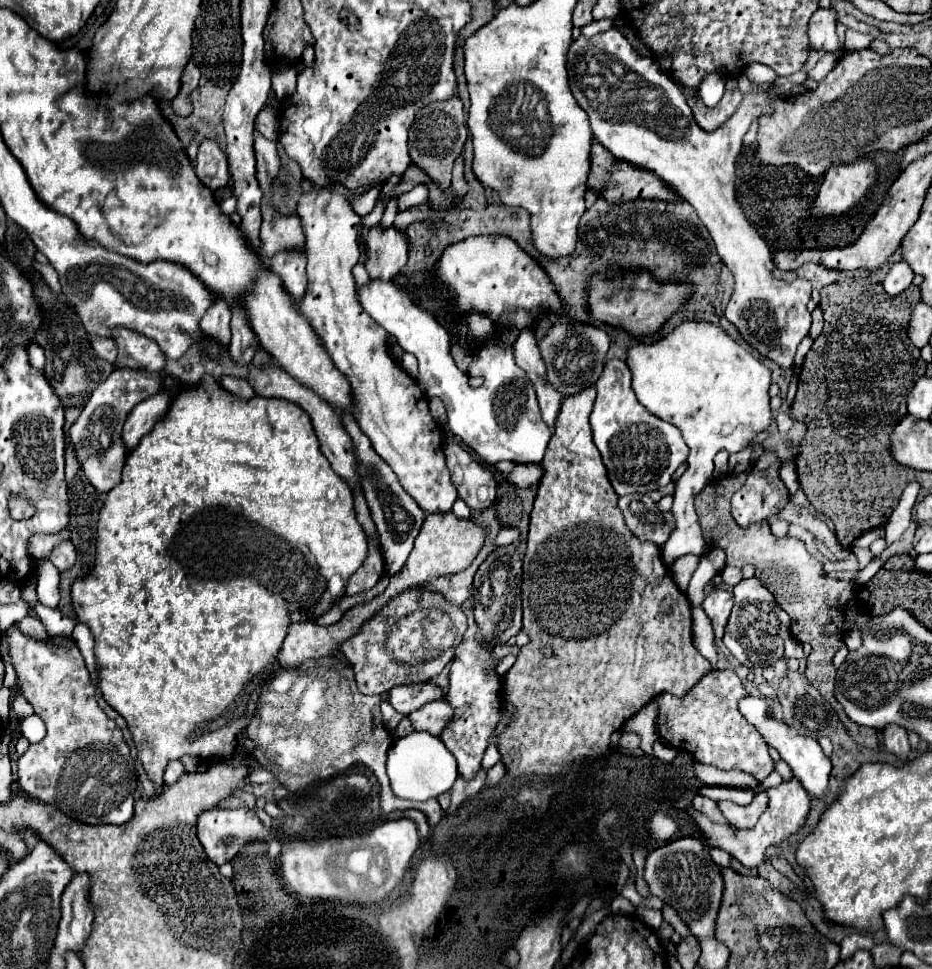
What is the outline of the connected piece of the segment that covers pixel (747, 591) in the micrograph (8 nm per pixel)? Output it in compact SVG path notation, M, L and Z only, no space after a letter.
M743 579L735 589L735 607L729 615L723 643L731 655L745 667L757 669L773 665L783 657L783 641L791 637L791 617L777 605L775 597L757 579Z

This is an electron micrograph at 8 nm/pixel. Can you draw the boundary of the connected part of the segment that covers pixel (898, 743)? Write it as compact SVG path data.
M889 725L887 729L883 729L883 743L885 743L885 749L891 751L895 757L909 761L911 747L907 741L907 731L903 727L897 727L897 725L891 727Z

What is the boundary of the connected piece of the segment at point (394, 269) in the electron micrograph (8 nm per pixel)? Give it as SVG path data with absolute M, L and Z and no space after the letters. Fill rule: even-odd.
M381 223L373 225L373 227L363 227L361 229L361 239L363 239L363 245L361 245L361 255L363 255L363 263L369 271L369 277L371 279L381 279L381 281L393 281L395 275L401 273L401 269L405 267L407 259L409 259L409 237L403 229L397 229L397 227L383 227Z

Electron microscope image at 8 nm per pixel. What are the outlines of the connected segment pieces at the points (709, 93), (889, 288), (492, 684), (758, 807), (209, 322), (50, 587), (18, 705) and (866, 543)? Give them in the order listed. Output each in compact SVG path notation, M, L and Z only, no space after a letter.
M707 73L697 87L697 93L707 107L715 107L721 101L723 91L725 91L725 77L719 73Z
M899 261L899 263L893 263L891 269L887 271L887 277L883 281L883 287L889 295L899 295L901 291L905 291L911 281L913 281L915 273L911 271L909 263L907 261Z
M463 641L455 649L455 659L453 659L451 673L449 673L451 685L449 685L445 699L457 711L457 715L443 729L441 739L443 739L445 747L455 755L457 765L459 765L459 773L465 779L471 779L481 769L481 759L483 759L485 747L489 743L491 731L495 729L497 721L501 719L501 707L503 707L503 699L499 695L501 679L497 673L485 675L485 669L489 665L489 657L491 657L489 645L485 645L485 643L479 645L479 641Z
M757 793L747 807L741 807L731 801L719 801L719 809L735 829L751 829L755 827L761 813L767 809L767 793Z
M215 299L201 319L201 329L207 335L213 335L215 339L219 339L223 345L229 345L229 341L231 341L229 323L231 323L229 305L223 299Z
M51 561L37 563L37 597L45 607L55 609L59 605L59 571Z
M15 693L13 701L11 701L11 707L13 707L15 715L29 715L29 713L33 713L33 705L19 693Z
M880 527L871 531L867 531L862 533L853 543L851 544L852 547L861 547L861 548L868 548L873 541L878 538L885 536L885 528Z

